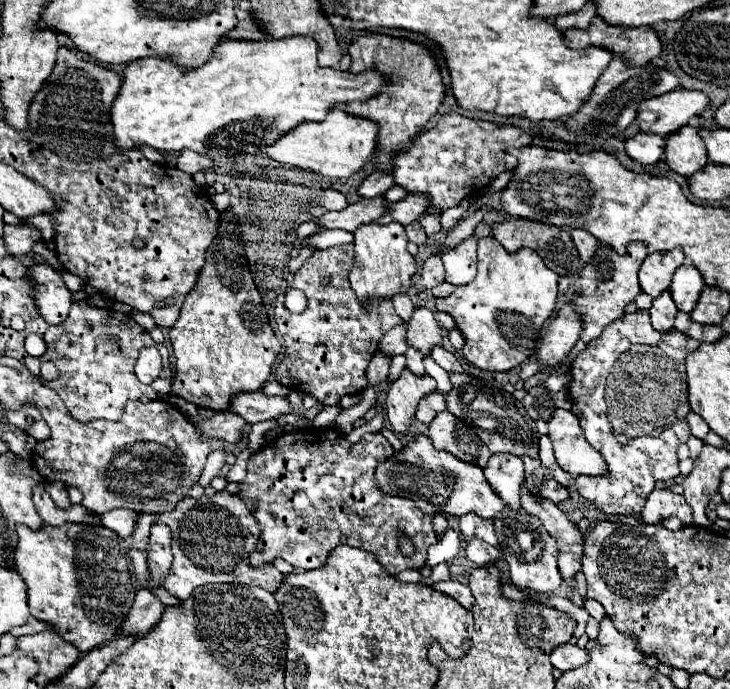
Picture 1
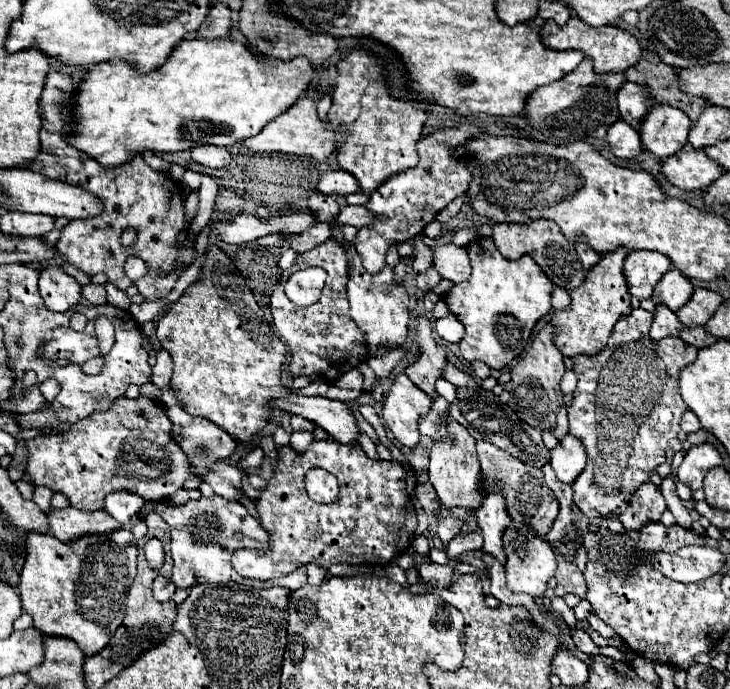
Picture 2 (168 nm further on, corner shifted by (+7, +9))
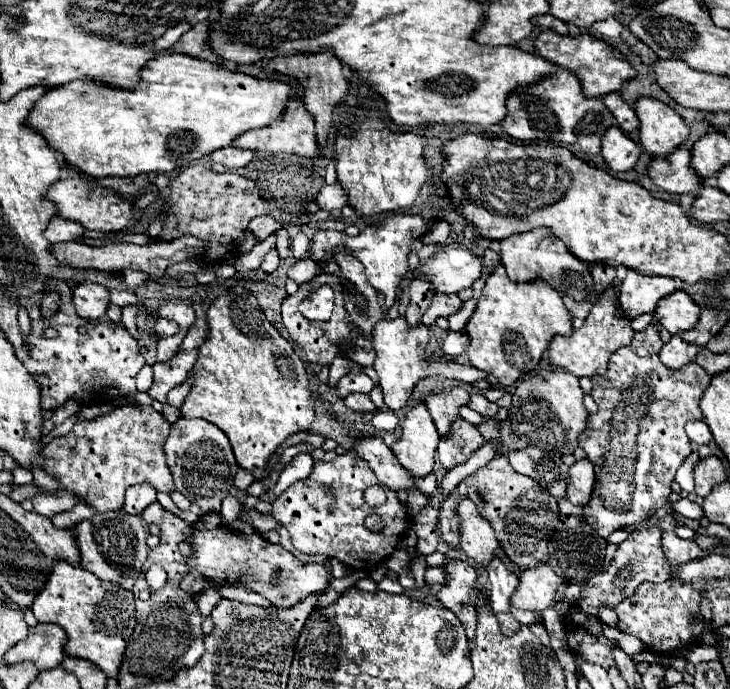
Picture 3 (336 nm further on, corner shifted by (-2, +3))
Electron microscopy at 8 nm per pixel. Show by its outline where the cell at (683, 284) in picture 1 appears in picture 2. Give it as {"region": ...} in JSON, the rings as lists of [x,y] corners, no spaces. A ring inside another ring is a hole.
{"region":[[[672,267],[662,277],[662,281],[654,287],[652,301],[654,301],[654,305],[666,305],[668,309],[672,309],[676,313],[692,297],[692,291],[694,289],[692,289],[690,281]]]}

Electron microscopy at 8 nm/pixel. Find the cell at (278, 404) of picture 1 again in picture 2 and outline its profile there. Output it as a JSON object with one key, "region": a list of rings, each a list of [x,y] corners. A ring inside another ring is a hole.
{"region":[[[290,393],[288,397],[274,399],[272,405],[276,409],[284,409],[312,421],[316,427],[324,429],[340,443],[358,443],[360,429],[348,403],[332,401],[326,397],[304,397],[298,393]]]}

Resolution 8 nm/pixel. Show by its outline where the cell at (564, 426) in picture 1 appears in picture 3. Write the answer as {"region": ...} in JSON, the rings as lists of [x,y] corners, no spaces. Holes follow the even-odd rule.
{"region":[[[579,459],[569,467],[567,477],[567,499],[573,505],[585,505],[595,485],[593,463],[589,459]]]}

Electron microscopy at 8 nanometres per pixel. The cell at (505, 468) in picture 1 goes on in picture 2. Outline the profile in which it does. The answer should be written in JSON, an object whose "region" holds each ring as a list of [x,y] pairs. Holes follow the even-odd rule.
{"region":[[[500,491],[488,493],[488,495],[484,495],[482,507],[476,511],[476,523],[478,523],[478,529],[484,539],[482,551],[492,555],[496,561],[500,561],[500,565],[504,565],[504,561],[506,561],[506,553],[502,547],[502,533],[510,525],[510,517],[506,513],[504,503],[506,501],[500,495]]]}

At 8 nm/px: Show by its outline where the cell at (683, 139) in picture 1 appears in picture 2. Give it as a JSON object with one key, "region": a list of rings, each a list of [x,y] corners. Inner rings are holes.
{"region":[[[656,103],[650,105],[638,133],[644,149],[654,153],[658,159],[664,159],[686,147],[690,129],[692,121],[684,111],[666,103]]]}

